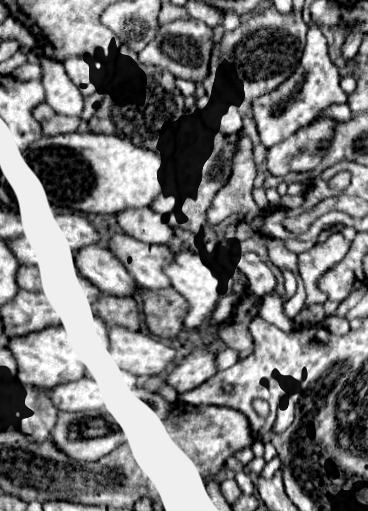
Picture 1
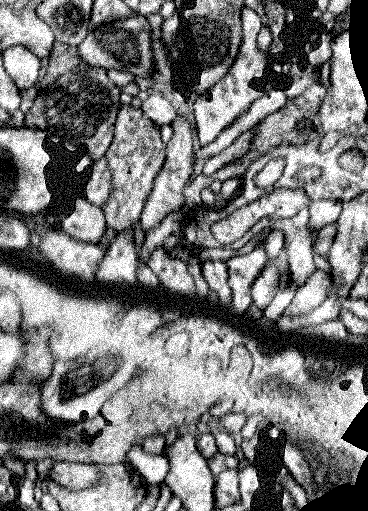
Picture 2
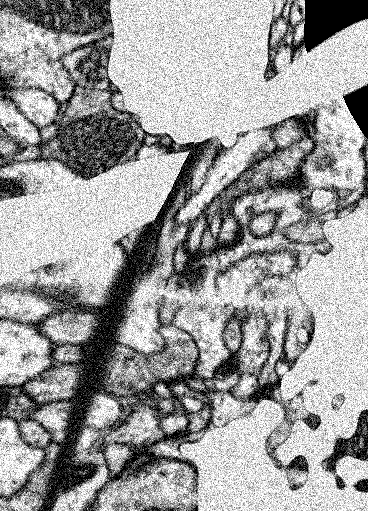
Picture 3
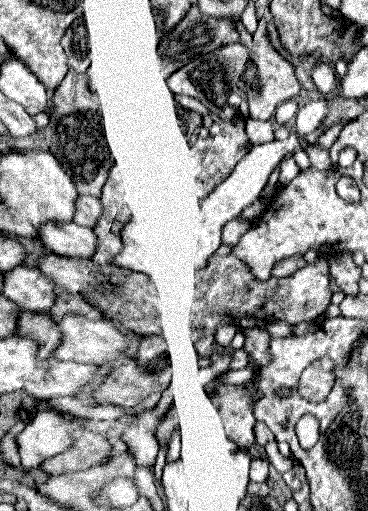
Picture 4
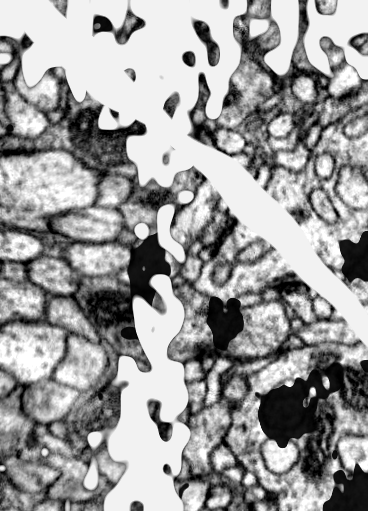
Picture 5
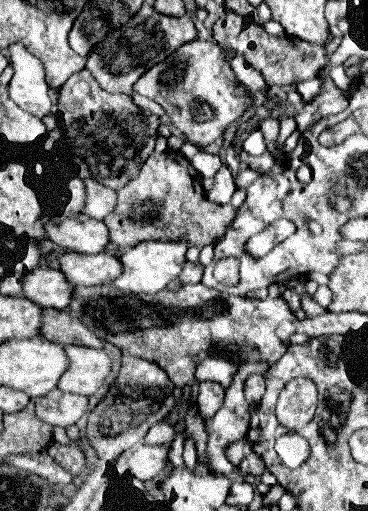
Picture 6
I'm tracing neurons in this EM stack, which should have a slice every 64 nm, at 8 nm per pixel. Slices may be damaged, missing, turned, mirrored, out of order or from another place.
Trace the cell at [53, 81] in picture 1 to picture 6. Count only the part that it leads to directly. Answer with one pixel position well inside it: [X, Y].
[6, 121]

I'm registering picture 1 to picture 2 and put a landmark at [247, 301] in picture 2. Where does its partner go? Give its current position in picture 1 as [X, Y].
[323, 294]

